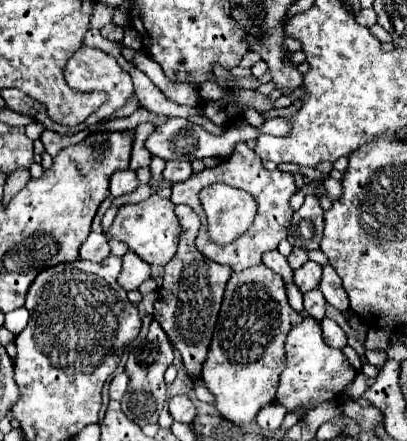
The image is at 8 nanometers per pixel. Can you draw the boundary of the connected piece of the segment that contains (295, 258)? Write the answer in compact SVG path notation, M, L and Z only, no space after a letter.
M294 248L292 254L288 256L288 264L290 264L292 270L298 270L298 268L300 268L302 264L306 264L306 262L308 262L308 252L302 250L302 248Z

